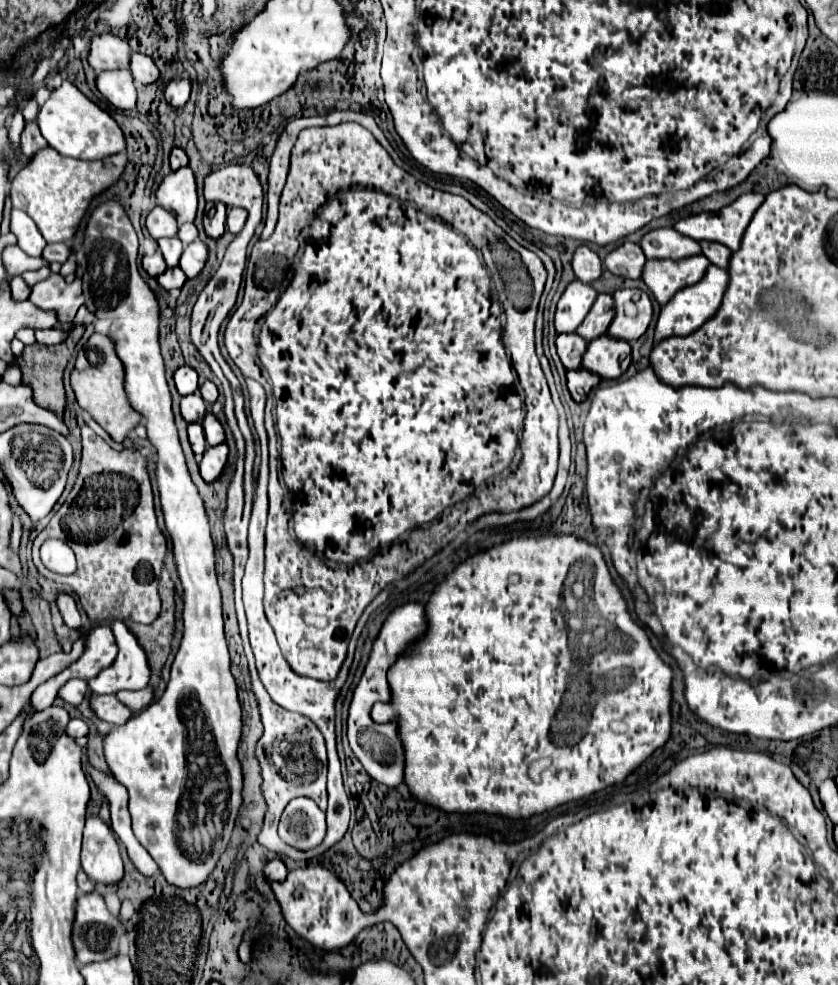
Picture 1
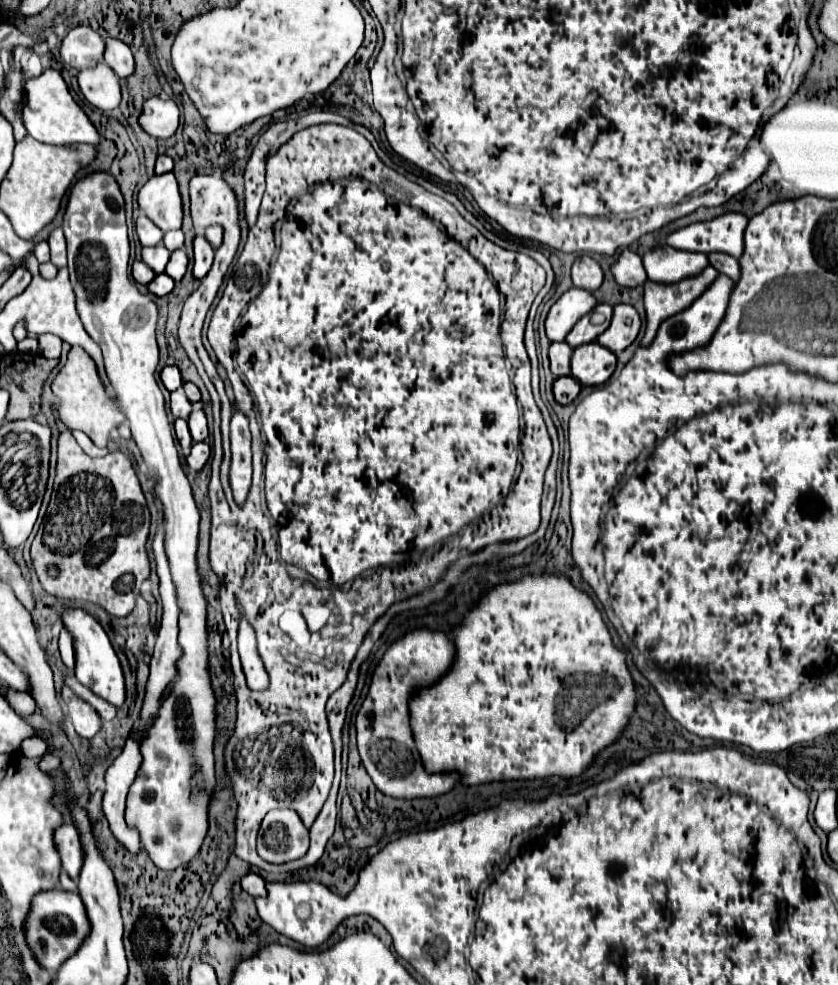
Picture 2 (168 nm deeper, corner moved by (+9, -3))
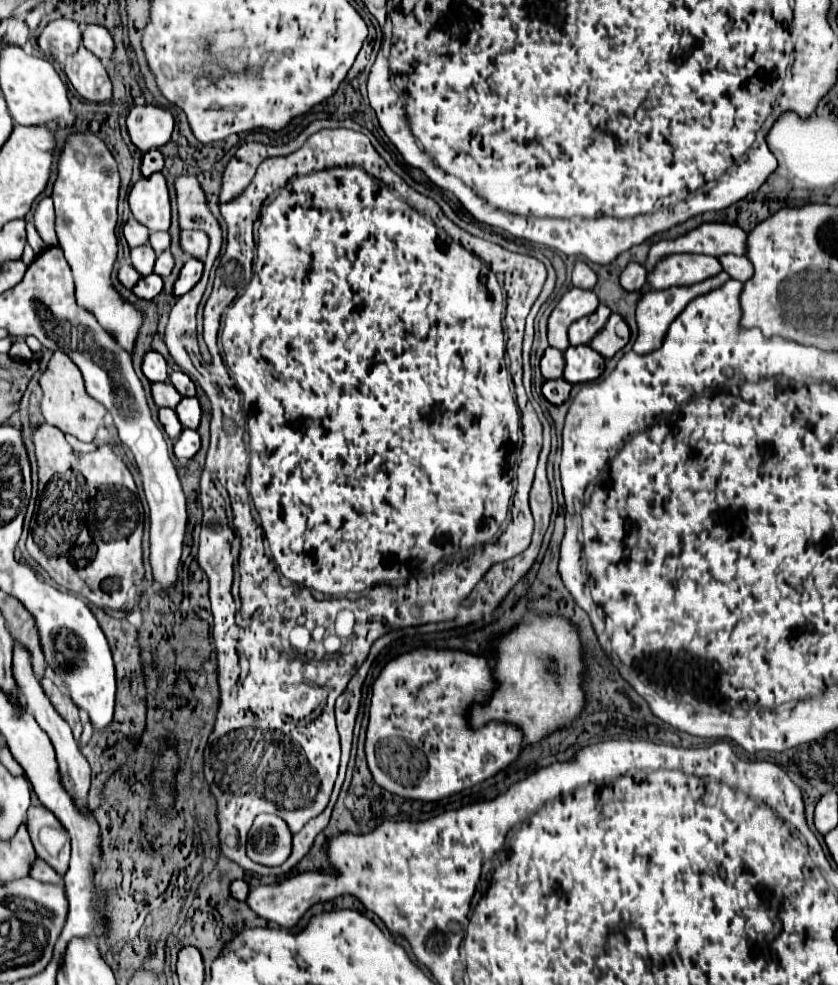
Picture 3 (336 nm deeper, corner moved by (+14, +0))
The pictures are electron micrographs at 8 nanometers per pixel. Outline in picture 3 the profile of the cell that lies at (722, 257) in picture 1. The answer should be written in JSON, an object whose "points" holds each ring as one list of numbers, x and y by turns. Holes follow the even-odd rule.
{"points":[[722,256,720,258,722,262,722,268,724,272,728,272,734,280,740,280,740,282,746,282,754,276,754,266,750,264,750,260,746,256]]}

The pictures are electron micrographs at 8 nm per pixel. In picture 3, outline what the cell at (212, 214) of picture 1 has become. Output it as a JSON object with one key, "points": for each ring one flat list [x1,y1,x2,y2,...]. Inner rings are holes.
{"points":[[188,258,188,262,184,264,184,268,182,268,182,272,174,284,172,294,176,298,184,296,186,292,190,292,198,284,200,276,202,276,202,262,194,262,194,258]]}

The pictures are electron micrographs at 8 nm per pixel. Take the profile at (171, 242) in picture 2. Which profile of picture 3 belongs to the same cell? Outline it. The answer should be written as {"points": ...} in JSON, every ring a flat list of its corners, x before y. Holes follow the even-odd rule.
{"points":[[152,232,148,244,154,248,156,254,162,254,170,246,170,234,168,232]]}

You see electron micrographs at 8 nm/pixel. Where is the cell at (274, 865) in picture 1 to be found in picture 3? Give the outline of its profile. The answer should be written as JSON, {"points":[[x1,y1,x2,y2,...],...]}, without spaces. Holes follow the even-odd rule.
{"points":[[234,880,234,882,230,884,230,894,232,894,232,898,236,898,236,900,244,900,244,898,248,896,248,884,246,884,244,880]]}

